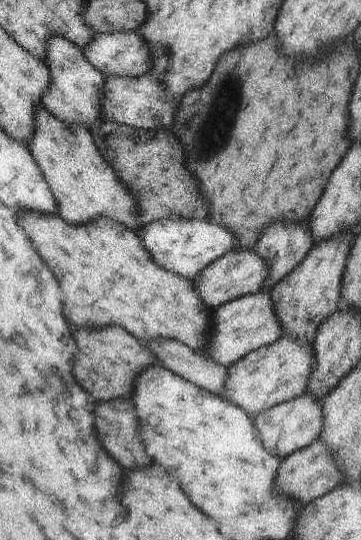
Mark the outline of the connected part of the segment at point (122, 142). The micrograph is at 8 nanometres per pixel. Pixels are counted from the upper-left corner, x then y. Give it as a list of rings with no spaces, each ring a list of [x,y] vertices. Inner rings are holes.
[[[105,120],[92,122],[87,127],[102,157],[134,196],[139,209],[138,224],[144,226],[171,217],[206,218],[206,202],[196,190],[198,180],[185,164],[180,164],[180,142],[168,129],[146,131]]]

